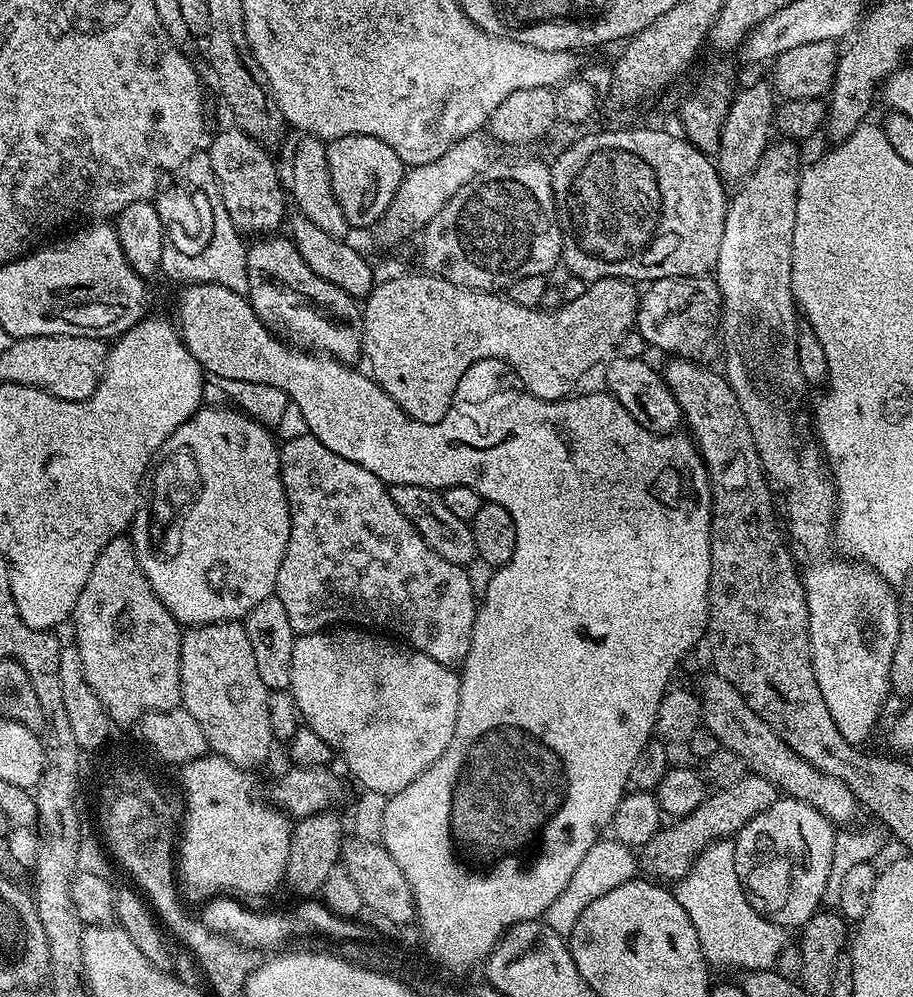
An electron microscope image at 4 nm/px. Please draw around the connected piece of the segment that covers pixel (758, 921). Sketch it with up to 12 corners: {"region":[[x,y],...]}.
{"region":[[731,839],[675,885],[709,965],[772,970],[786,932],[748,900]]}

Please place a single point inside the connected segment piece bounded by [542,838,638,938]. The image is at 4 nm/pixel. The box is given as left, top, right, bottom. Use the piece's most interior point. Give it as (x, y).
(608, 863)

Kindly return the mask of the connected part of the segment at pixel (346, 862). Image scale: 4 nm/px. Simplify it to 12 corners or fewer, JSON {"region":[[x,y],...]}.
{"region":[[383,843],[342,845],[369,913],[413,923],[410,882]]}

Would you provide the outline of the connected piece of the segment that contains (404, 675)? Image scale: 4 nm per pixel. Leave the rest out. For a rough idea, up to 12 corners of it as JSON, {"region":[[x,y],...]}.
{"region":[[356,626],[297,635],[301,721],[390,797],[442,758],[449,665]]}

